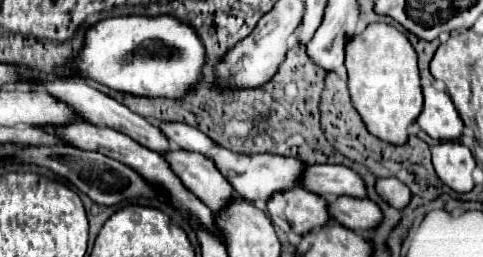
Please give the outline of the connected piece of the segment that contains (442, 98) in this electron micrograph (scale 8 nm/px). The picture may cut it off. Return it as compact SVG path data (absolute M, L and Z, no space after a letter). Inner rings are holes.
M424 93L424 109L418 115L418 125L434 139L454 141L462 135L464 123L448 93Z

